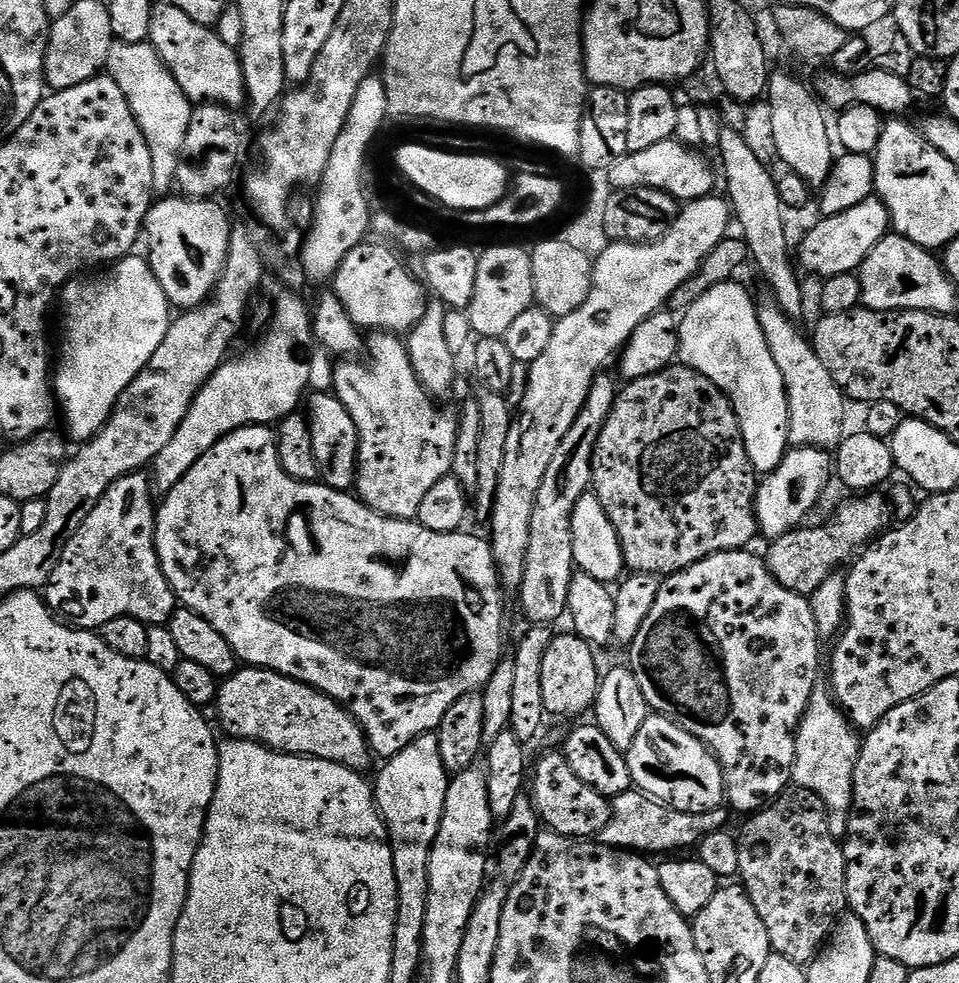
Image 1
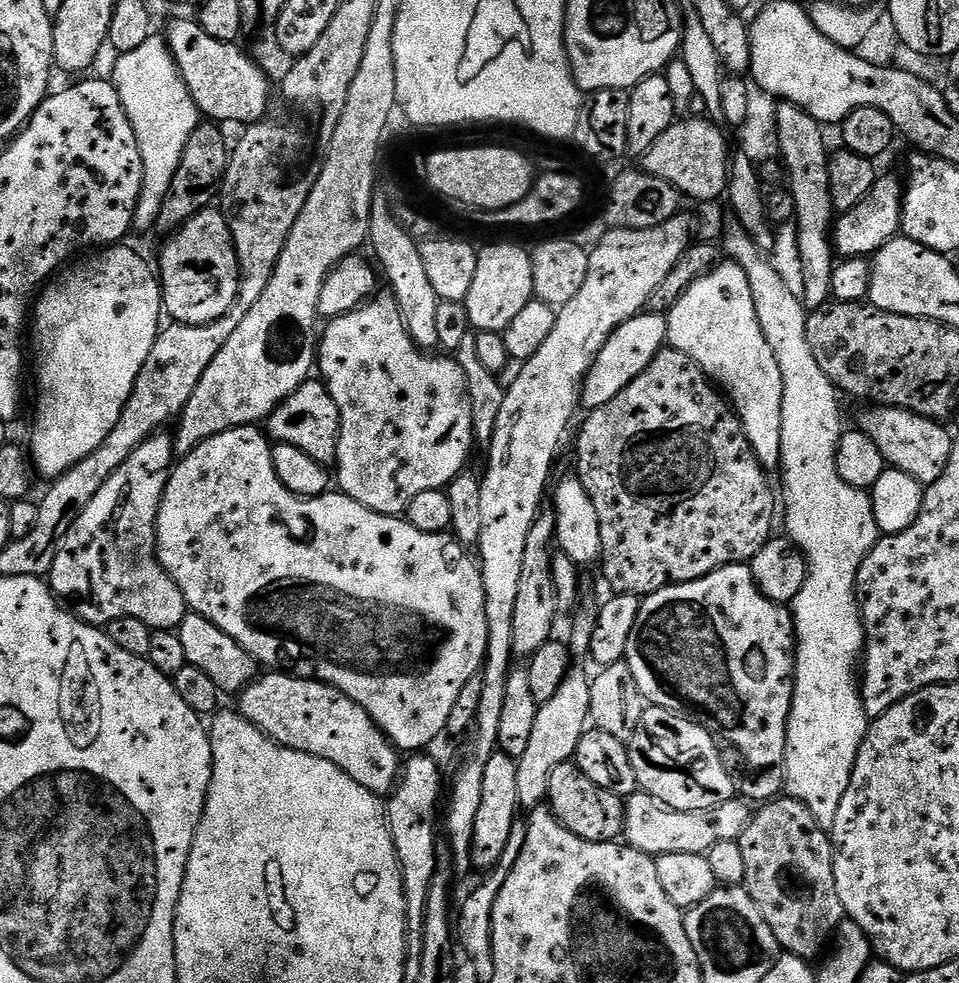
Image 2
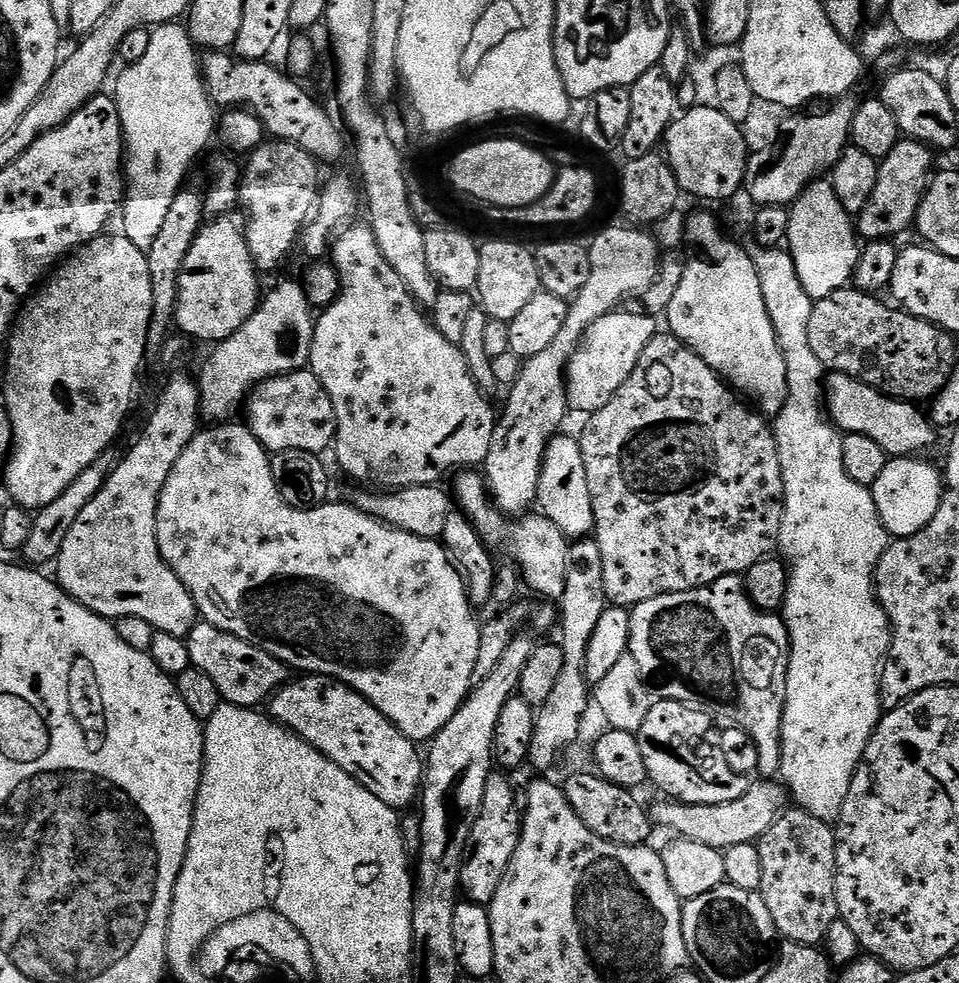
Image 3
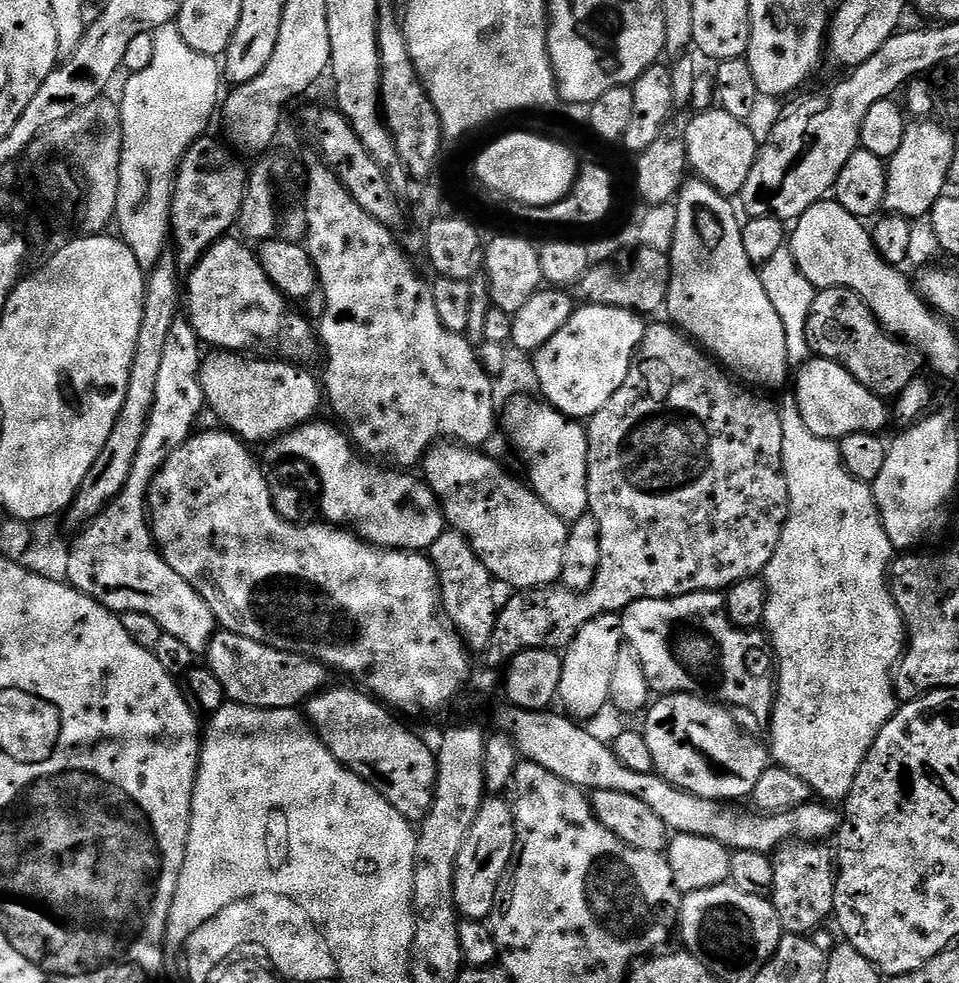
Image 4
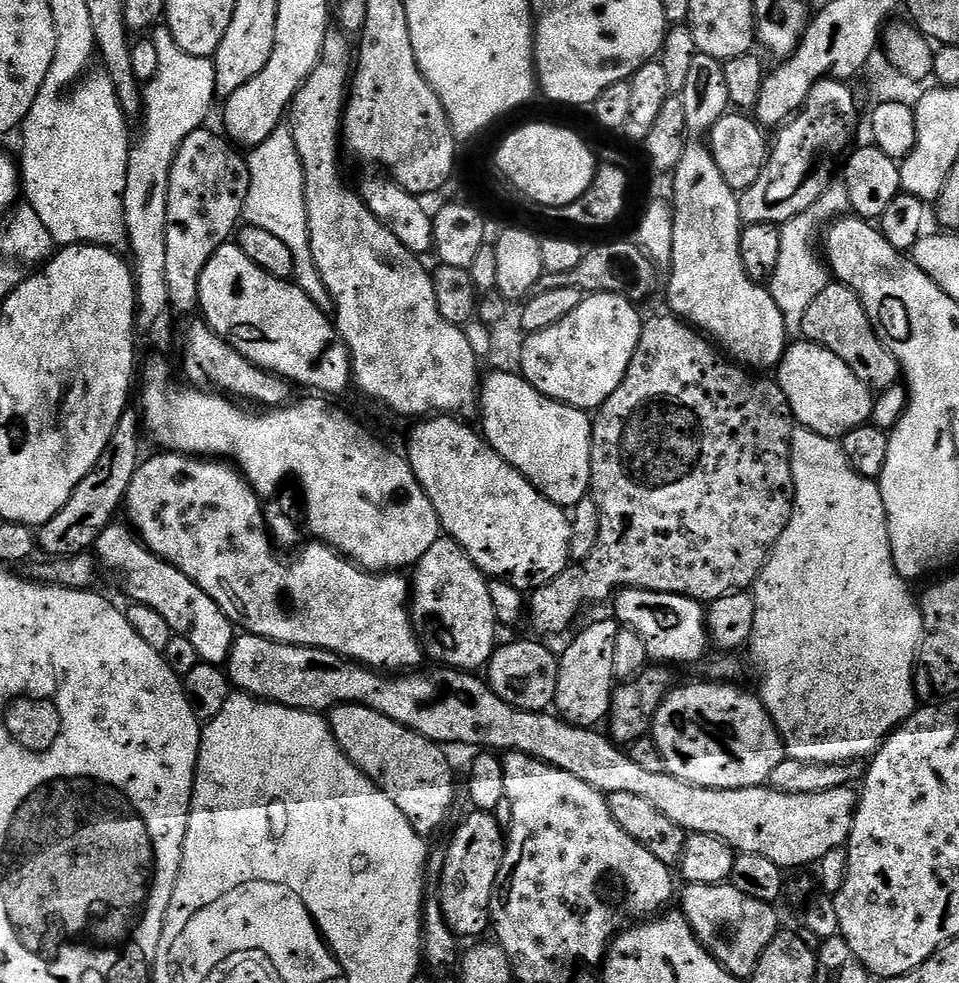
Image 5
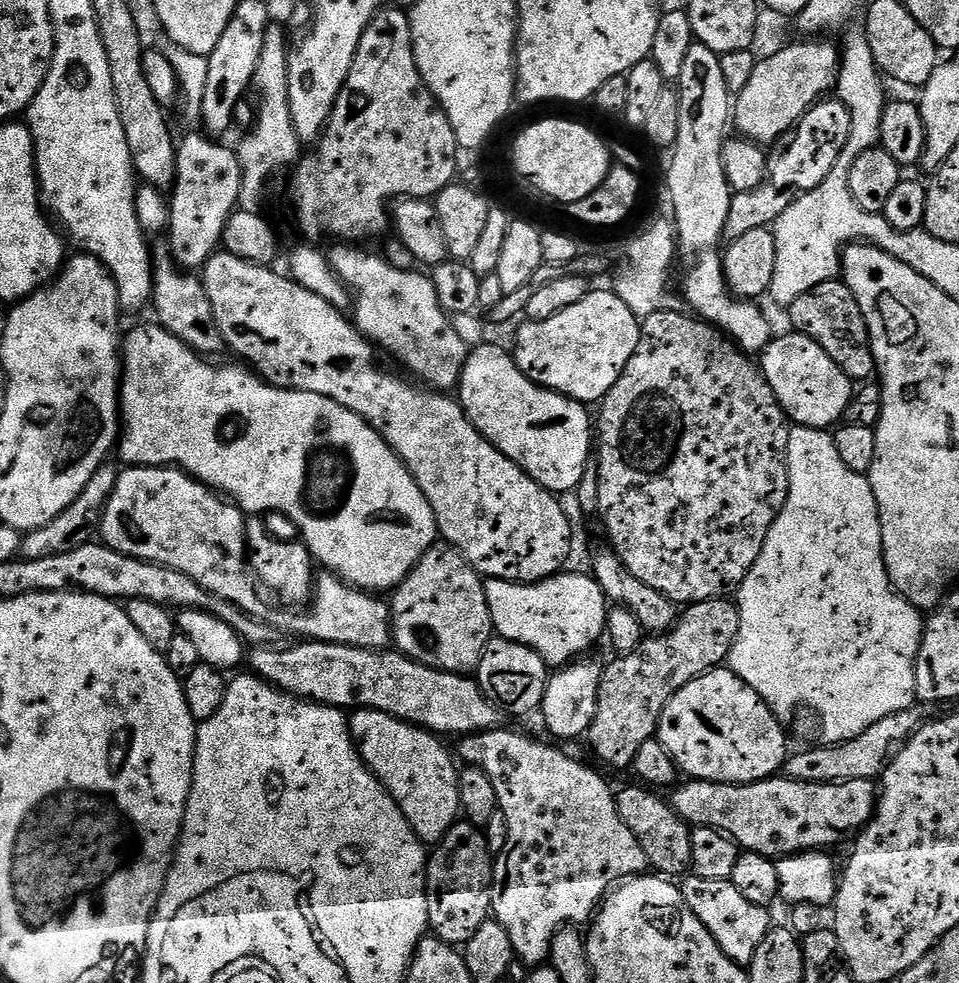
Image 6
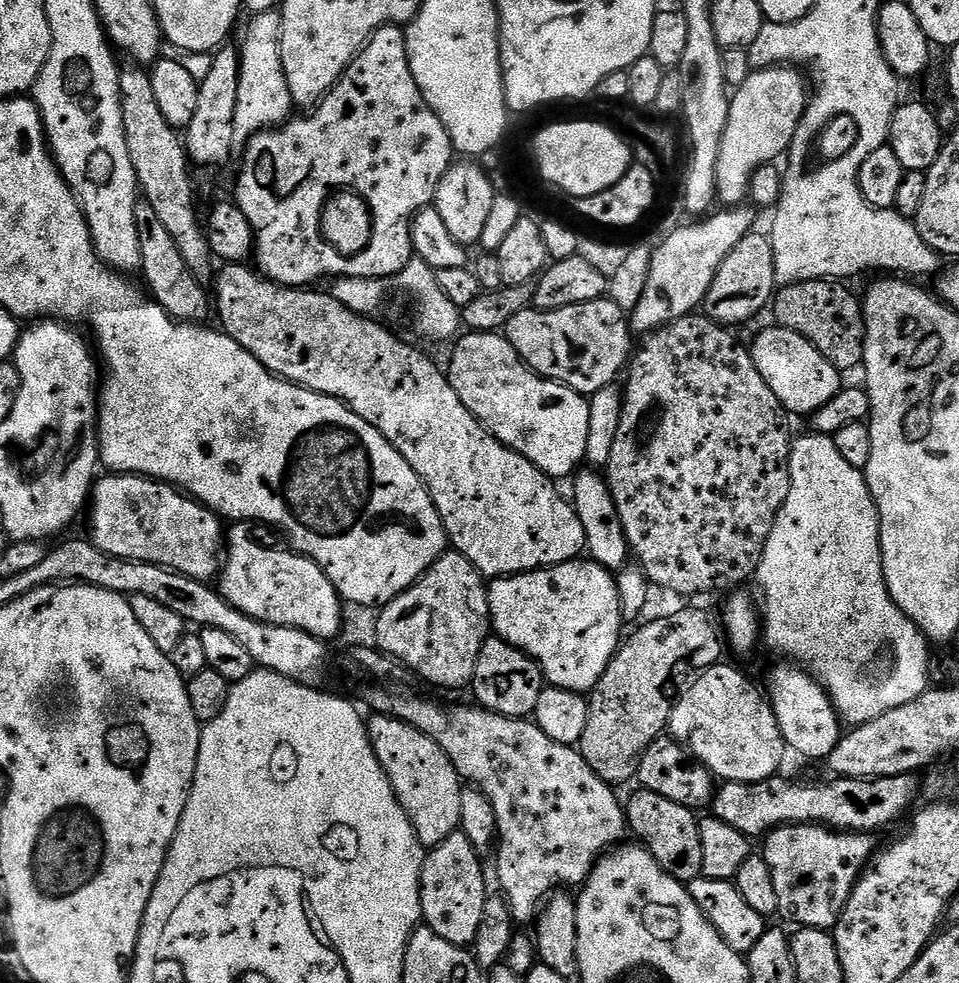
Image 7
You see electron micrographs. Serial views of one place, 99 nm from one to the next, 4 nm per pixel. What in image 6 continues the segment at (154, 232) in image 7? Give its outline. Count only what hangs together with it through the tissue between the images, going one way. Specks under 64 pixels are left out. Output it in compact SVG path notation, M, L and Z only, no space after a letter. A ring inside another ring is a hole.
M160 242L152 248L152 302L151 311L156 311L159 327L166 329L174 338L178 338L190 350L199 352L205 358L212 358L215 352L225 351L226 345L222 338L222 330L218 330L218 322L214 318L214 306L210 306L210 294L206 294L206 286L199 275L189 274L181 268L172 256L167 243Z

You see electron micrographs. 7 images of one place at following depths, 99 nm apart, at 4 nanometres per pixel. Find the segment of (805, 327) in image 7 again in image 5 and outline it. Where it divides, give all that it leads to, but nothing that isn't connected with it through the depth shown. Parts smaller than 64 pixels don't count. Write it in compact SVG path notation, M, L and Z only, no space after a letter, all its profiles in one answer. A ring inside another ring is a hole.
M829 282L825 286L822 294L818 294L806 309L800 332L803 339L830 350L830 354L838 354L838 358L850 366L850 374L854 374L854 378L858 378L858 382L862 382L873 393L885 392L901 379L900 363L878 338L858 294L854 294L854 290L845 284Z

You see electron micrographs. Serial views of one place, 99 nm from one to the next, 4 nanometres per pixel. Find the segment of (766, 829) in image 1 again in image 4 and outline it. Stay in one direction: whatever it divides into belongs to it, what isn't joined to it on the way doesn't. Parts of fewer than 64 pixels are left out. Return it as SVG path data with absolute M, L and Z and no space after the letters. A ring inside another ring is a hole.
M793 840L776 849L772 856L774 886L770 899L785 933L811 934L825 923L827 916L829 919L833 915L838 864L833 849L828 846L824 842Z

